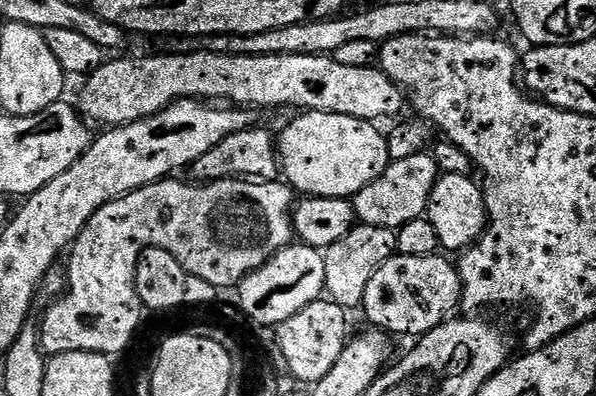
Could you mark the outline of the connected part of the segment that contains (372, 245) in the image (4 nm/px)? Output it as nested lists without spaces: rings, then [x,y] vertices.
[[[355,224],[342,239],[324,249],[324,279],[329,300],[337,303],[341,309],[353,311],[361,306],[365,293],[374,284],[378,269],[390,257],[398,253],[398,234],[393,229]]]

